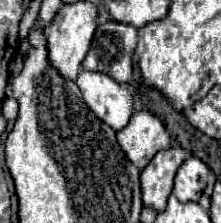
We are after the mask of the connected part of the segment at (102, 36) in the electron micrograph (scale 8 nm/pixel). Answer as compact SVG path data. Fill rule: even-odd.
M108 21L100 25L94 33L90 51L82 67L88 71L106 73L118 83L130 83L136 31L136 27L118 21Z

